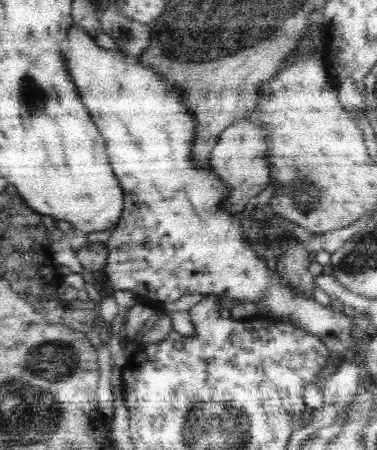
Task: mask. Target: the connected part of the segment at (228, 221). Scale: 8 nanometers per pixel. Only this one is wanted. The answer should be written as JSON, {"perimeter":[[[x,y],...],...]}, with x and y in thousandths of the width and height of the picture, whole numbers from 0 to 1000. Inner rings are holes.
{"perimeter":[[[199,51],[180,67],[180,91],[186,109],[170,120],[180,162],[247,271],[284,311],[289,360],[332,427],[318,491],[294,527],[276,538],[289,569],[281,569],[279,596],[271,598],[279,604],[273,649],[347,647],[363,673],[379,678],[456,673],[501,656],[594,656],[645,676],[695,676],[727,707],[764,707],[777,722],[851,753],[878,782],[905,789],[947,773],[931,744],[939,704],[862,682],[833,662],[812,662],[798,644],[764,636],[735,600],[719,600],[698,569],[676,556],[666,524],[645,520],[634,476],[592,467],[607,422],[581,391],[570,391],[554,373],[523,369],[512,356],[523,276],[501,233],[485,229],[480,202],[438,167],[379,144],[361,129],[337,129],[332,113],[257,100],[257,91]]]}

